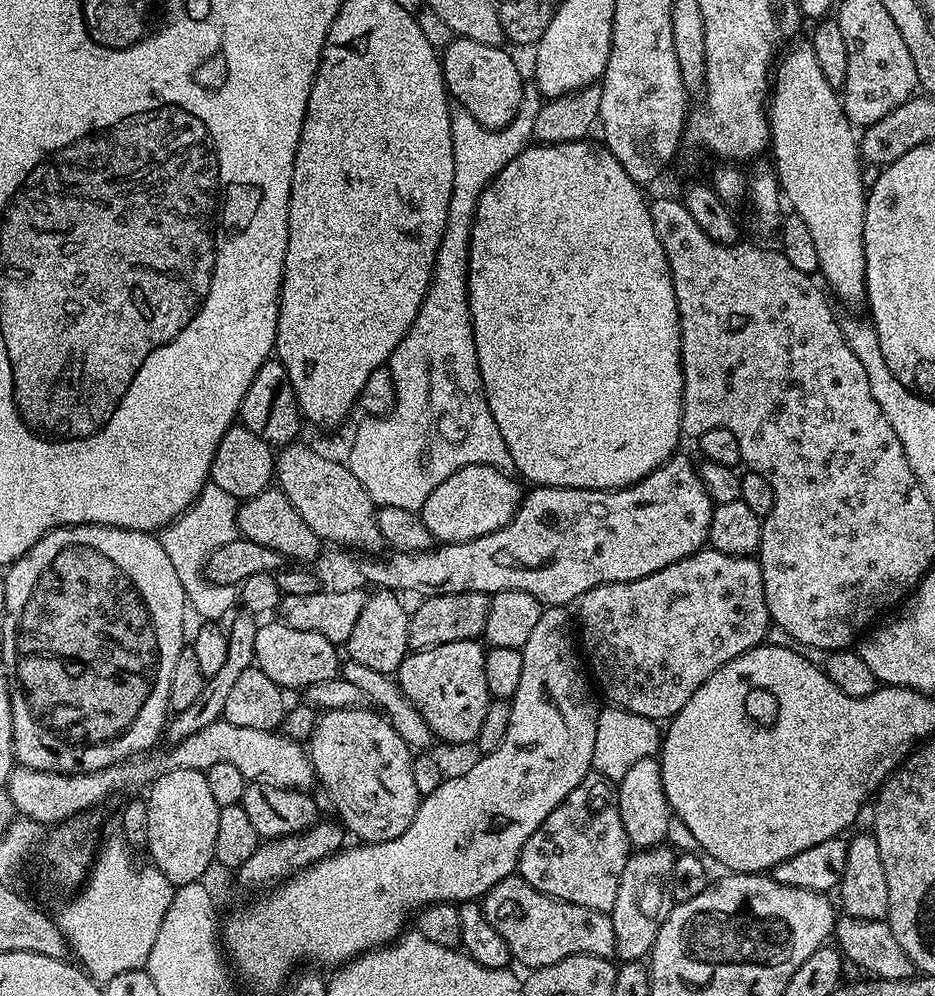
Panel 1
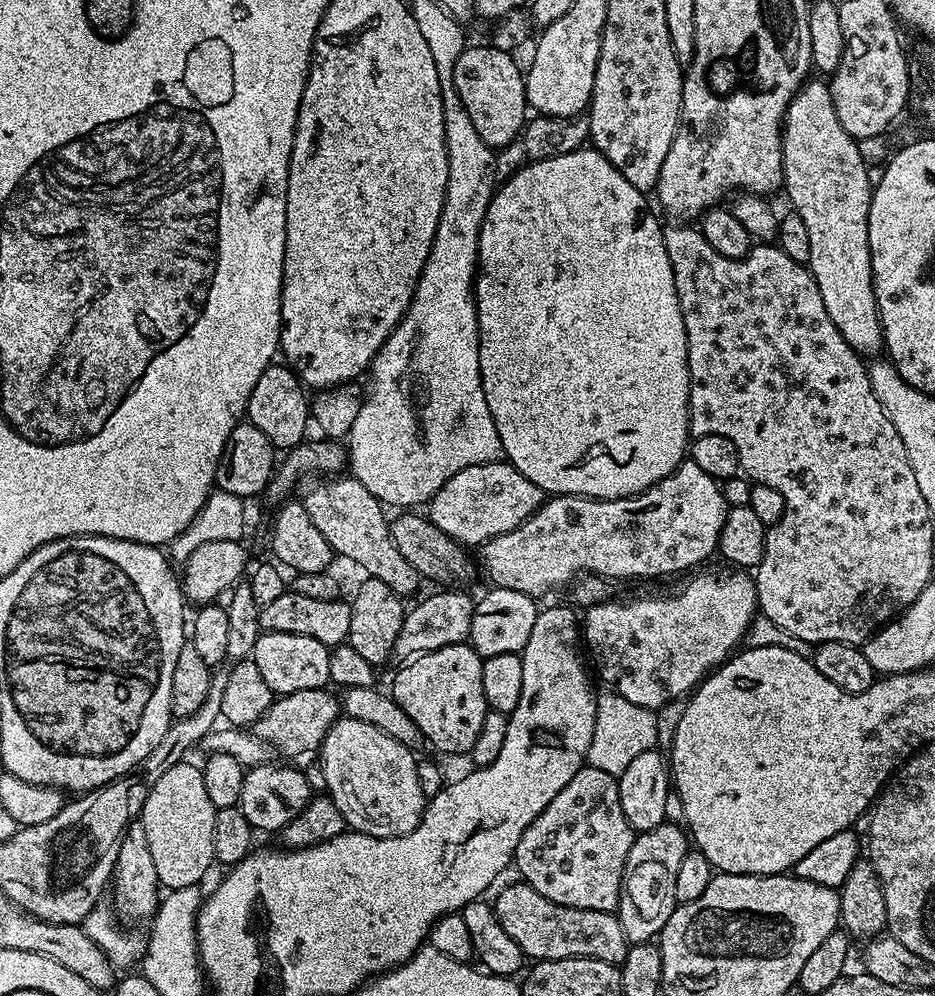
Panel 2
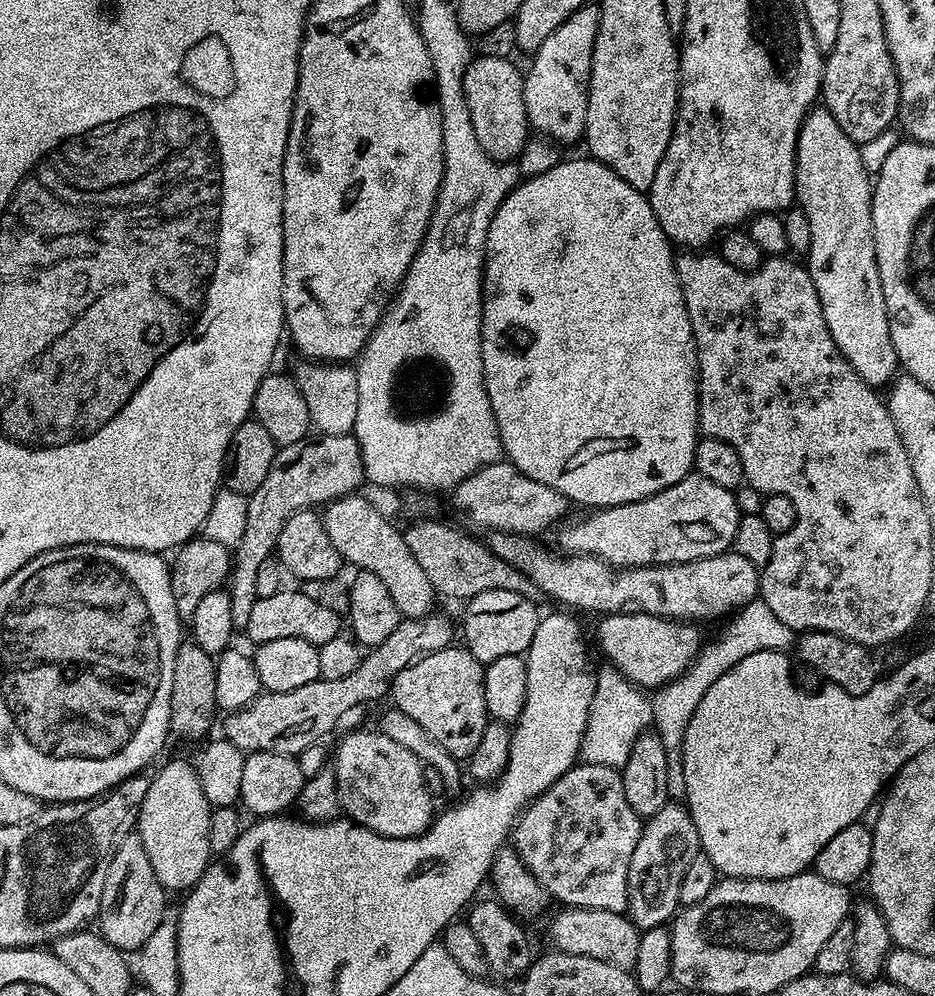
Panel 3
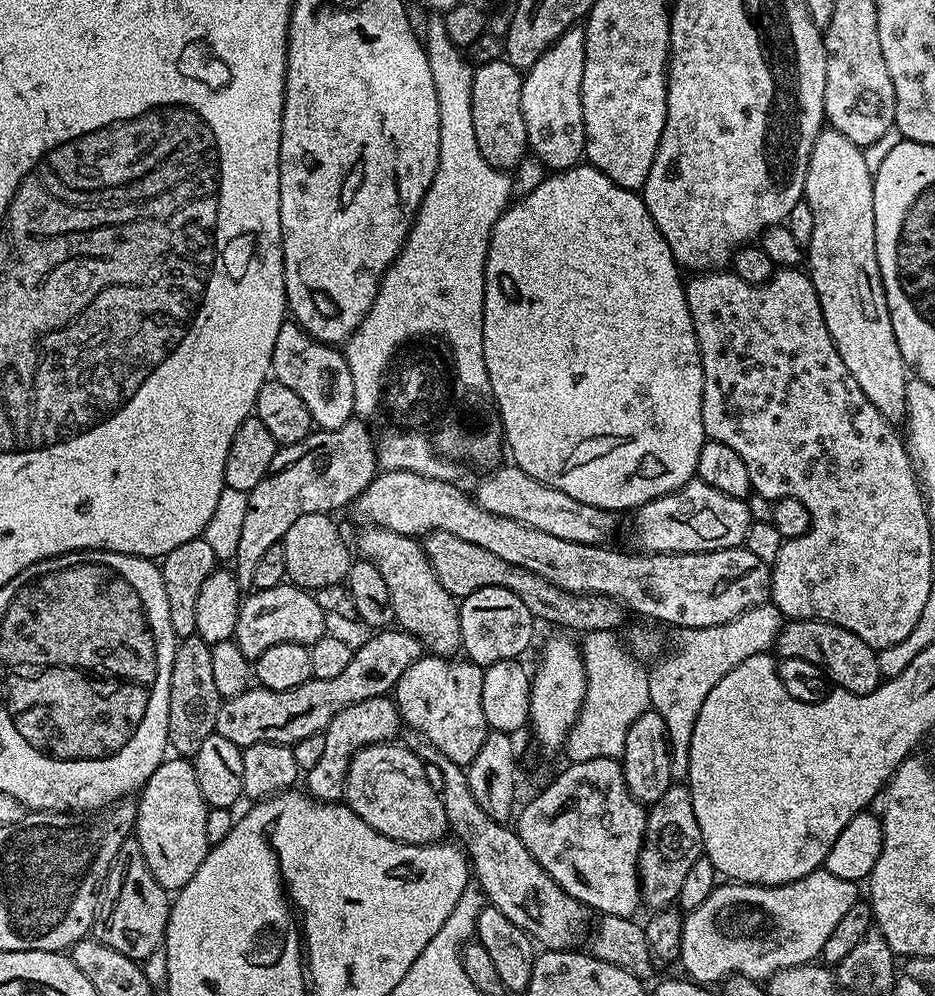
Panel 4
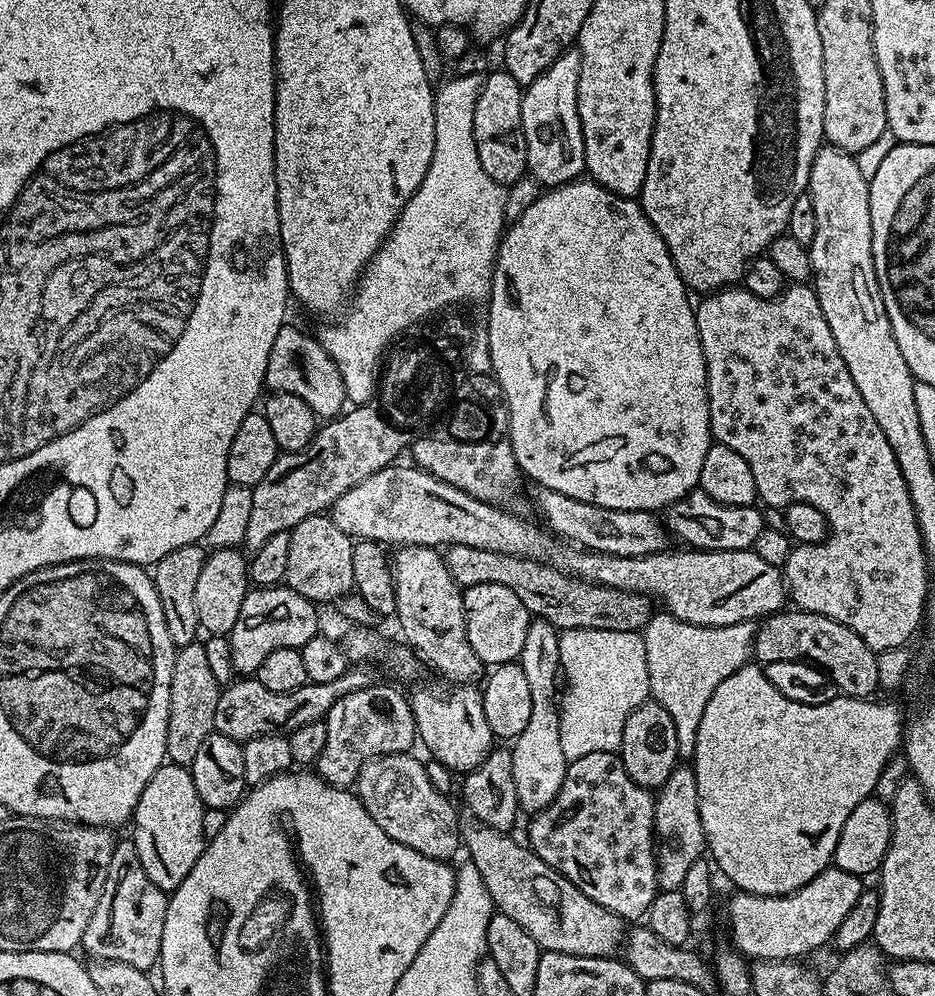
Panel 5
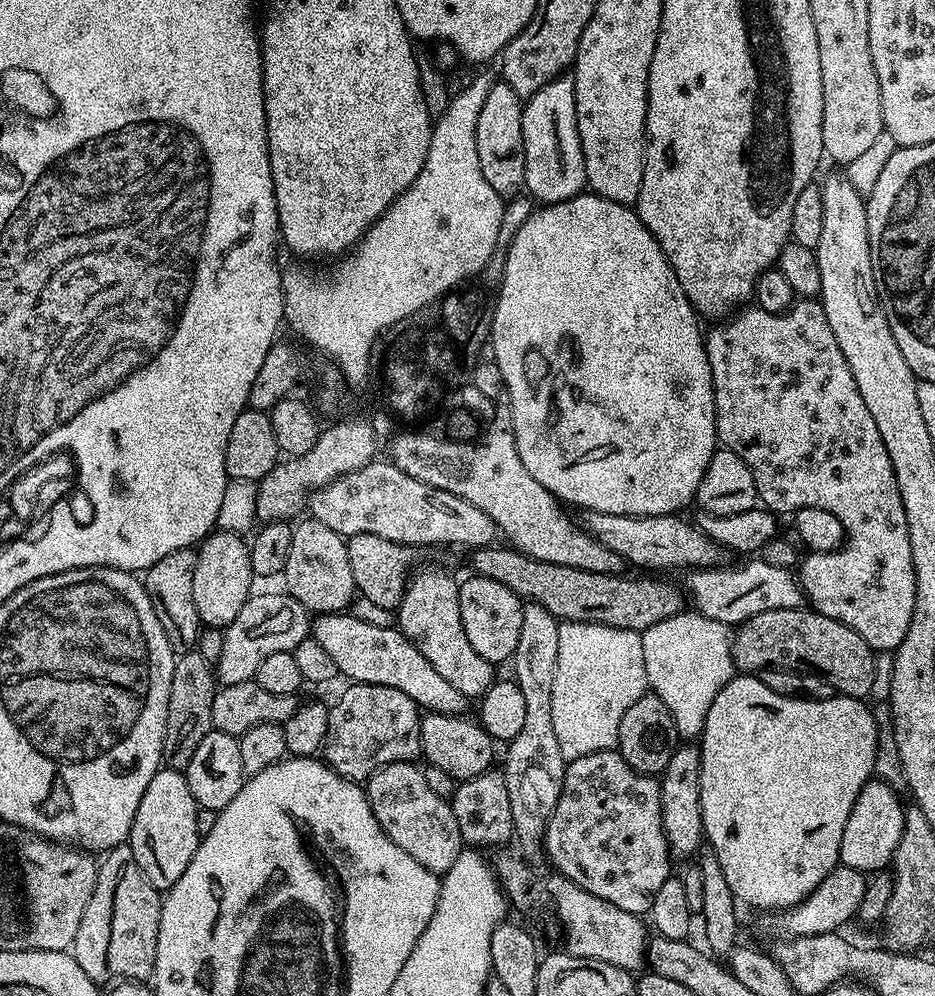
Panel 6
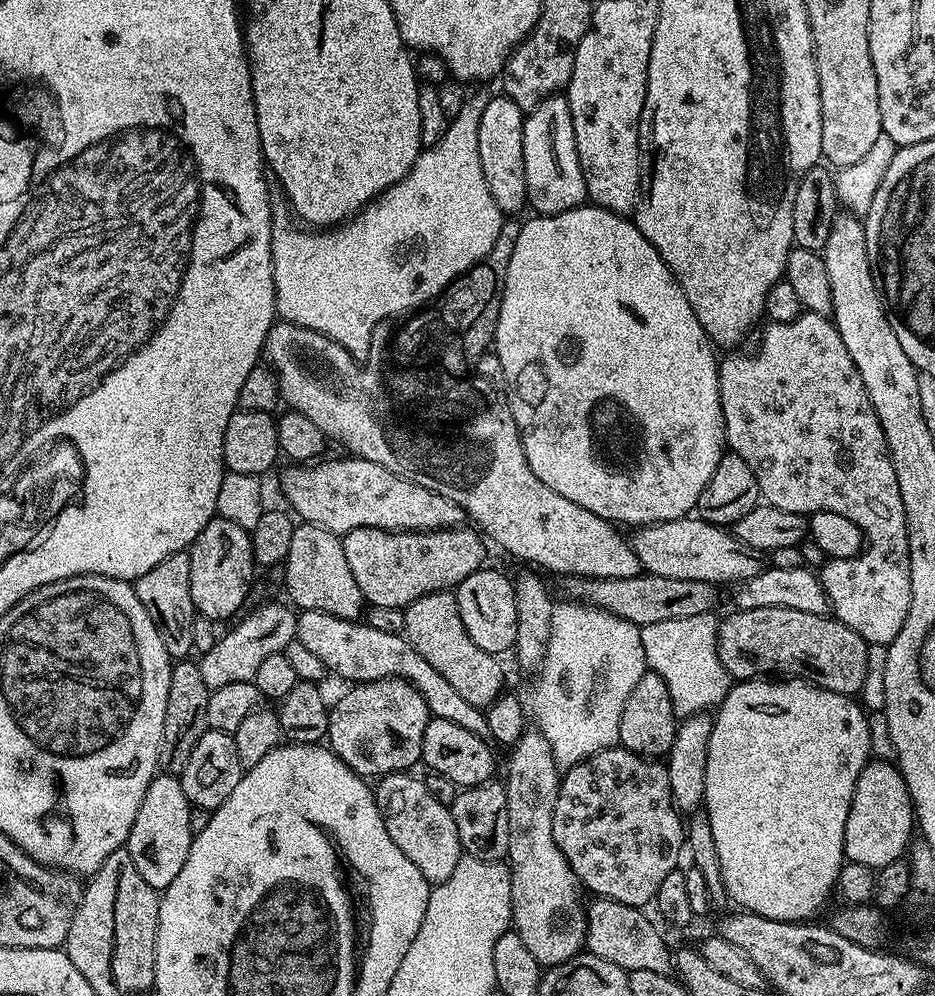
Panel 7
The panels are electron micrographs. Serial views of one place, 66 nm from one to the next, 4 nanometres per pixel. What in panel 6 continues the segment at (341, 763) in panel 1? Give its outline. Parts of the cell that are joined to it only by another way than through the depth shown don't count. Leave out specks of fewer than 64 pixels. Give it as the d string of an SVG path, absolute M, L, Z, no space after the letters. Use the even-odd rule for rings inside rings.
M409 762L377 768L366 781L368 801L374 810L374 818L378 818L378 826L395 844L402 846L414 862L422 862L426 870L443 874L454 866L465 843L460 837L458 818L454 818L451 803L438 798L438 794L426 786L423 771L416 766Z

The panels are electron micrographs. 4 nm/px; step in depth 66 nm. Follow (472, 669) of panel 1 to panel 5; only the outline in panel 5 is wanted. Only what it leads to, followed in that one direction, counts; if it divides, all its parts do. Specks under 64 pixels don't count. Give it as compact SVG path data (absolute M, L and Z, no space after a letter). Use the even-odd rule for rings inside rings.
M439 682L410 692L412 713L419 743L431 759L442 762L454 774L473 772L492 753L494 737L482 710L481 689L475 683L451 684Z

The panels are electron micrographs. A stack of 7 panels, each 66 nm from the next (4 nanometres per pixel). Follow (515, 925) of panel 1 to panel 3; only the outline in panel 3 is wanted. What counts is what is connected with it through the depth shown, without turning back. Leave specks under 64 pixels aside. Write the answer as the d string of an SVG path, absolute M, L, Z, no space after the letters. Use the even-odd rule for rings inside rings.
M567 906L559 910L561 912L554 913L548 924L548 936L552 939L551 947L555 951L598 958L598 962L610 962L610 966L635 969L641 929L625 913Z

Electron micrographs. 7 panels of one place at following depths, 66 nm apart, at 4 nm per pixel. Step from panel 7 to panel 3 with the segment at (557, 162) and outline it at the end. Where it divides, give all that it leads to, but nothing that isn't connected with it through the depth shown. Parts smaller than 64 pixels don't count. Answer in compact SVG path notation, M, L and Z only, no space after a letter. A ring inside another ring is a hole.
M589 2L574 10L574 14L570 14L570 18L566 18L566 22L562 22L562 26L542 42L540 49L531 57L532 65L528 72L526 68L523 73L529 125L539 135L555 140L561 146L572 144L576 139L579 141L584 135L590 66L599 21L600 10L595 3Z

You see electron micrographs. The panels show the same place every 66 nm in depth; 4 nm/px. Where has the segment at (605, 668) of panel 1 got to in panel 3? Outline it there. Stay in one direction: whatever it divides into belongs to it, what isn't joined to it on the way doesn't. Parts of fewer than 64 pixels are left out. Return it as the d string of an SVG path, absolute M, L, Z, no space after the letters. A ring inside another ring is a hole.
M614 614L604 616L601 624L596 628L596 640L604 651L604 656L611 667L617 668L631 684L641 690L655 690L668 684L691 666L692 660L700 653L702 639L695 623L668 620L664 616L651 616L650 614Z

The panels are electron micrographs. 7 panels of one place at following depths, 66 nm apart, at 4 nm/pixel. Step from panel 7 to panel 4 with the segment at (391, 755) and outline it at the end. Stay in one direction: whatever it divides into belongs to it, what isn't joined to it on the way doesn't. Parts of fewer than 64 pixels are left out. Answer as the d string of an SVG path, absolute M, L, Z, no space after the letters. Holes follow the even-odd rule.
M388 696L378 698L366 698L362 702L354 702L346 706L324 729L323 736L326 747L323 748L322 758L302 776L302 784L307 795L314 800L321 800L323 804L335 804L344 800L344 783L348 773L348 761L351 760L359 748L367 744L383 744L397 739L396 736L402 729L400 712L396 709L395 699ZM308 787L308 788L307 788Z

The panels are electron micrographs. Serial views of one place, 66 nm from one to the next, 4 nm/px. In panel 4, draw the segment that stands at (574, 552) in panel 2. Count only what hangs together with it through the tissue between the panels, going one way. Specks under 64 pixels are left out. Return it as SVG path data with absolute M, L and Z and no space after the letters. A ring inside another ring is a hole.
M699 478L662 498L646 502L635 509L634 516L636 521L632 524L632 532L636 535L635 547L644 554L690 554L738 548L743 545L754 522L745 501L730 498L730 494L722 494L722 490L714 490L714 486L706 486L706 482Z

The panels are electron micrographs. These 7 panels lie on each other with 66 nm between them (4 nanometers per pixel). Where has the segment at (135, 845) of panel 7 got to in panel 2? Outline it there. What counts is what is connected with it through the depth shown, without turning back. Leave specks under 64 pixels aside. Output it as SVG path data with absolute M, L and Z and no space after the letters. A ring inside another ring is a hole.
M181 762L162 774L157 781L150 784L148 797L144 808L138 817L139 823L146 830L146 843L150 846L150 855L154 857L154 870L158 870L160 884L165 889L185 888L197 886L200 879L208 872L208 867L213 867L216 855L214 854L214 818L216 808L206 795L206 782L203 771L189 762Z

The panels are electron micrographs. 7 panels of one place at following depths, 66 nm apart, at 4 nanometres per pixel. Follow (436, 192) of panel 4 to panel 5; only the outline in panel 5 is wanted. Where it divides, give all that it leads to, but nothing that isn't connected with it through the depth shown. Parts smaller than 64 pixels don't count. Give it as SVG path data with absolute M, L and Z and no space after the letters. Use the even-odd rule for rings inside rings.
M478 73L453 75L451 79L445 79L434 92L434 158L430 158L430 170L426 170L422 186L418 186L410 202L406 202L392 233L376 251L372 261L364 267L360 282L356 285L354 299L343 313L344 321L330 325L318 336L326 354L337 364L345 386L347 403L352 406L358 400L365 400L372 391L372 373L376 367L373 360L382 360L397 328L423 316L424 312L437 305L463 305L465 298L481 296L486 287L492 287L492 265L496 263L496 250L506 231L506 188L494 182L494 178L482 170L478 146L474 142L474 106L480 93L482 76Z

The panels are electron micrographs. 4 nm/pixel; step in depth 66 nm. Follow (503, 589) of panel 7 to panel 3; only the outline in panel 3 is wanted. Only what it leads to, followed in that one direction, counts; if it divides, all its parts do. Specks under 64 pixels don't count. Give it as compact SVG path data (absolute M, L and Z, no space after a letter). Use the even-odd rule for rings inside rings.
M486 590L463 605L464 608L464 640L468 652L478 658L482 665L489 665L498 658L506 658L506 654L515 656L527 653L530 642L534 638L534 630L538 630L541 613L536 612L533 601L514 590Z

